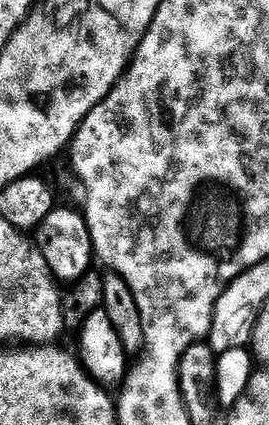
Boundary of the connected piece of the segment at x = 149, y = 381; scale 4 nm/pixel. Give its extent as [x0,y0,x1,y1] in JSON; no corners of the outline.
[128,281,217,409]

